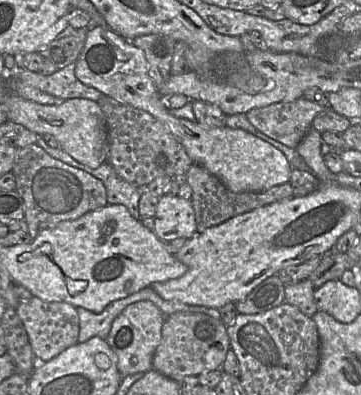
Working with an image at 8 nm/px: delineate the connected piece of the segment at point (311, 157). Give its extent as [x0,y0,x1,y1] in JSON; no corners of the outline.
[295,128,331,181]

